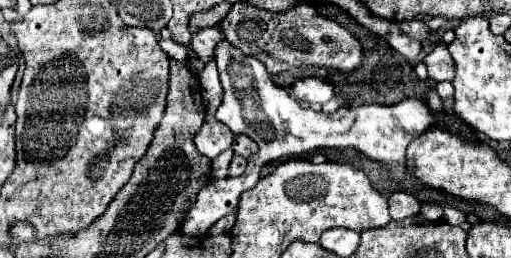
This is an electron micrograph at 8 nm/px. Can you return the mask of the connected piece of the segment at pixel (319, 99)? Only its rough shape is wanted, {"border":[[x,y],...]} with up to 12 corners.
{"border":[[304,78],[292,86],[298,102],[326,104],[334,96],[328,82]]}

